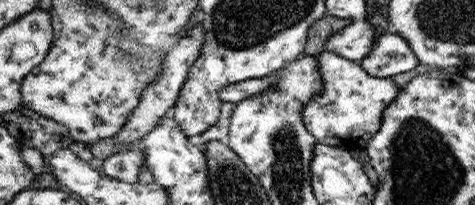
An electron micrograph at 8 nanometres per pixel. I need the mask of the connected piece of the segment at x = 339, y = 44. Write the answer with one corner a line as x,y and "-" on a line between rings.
366,18
355,19
351,25
328,37
324,49
349,61
358,62
373,49
375,38
378,37
375,33
375,28

